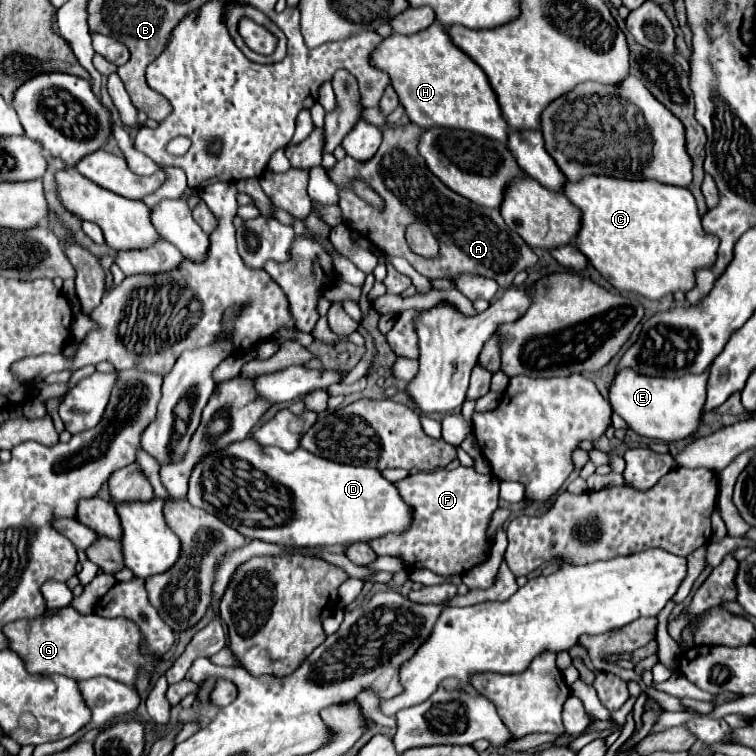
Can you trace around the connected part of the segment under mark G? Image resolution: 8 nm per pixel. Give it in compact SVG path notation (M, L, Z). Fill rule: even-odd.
M72 605L32 621L16 619L4 627L4 633L10 639L10 649L20 653L20 657L26 661L28 673L58 673L76 681L104 675L136 687L138 671L144 669L152 677L158 665L158 661L152 661L152 657L144 657L144 653L140 653L140 641L144 639L140 637L140 631L136 629L136 625L132 625L132 621L124 617L108 619L96 613L82 615Z

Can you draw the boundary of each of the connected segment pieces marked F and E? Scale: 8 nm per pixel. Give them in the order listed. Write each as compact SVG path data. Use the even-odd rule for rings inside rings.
M460 465L454 471L416 471L398 481L396 487L402 499L414 509L414 525L402 535L384 535L368 541L378 555L396 555L404 561L406 569L430 569L438 575L464 573L486 561L486 551L490 551L486 527L498 507L500 491L496 477L480 475L472 467Z
M620 369L610 383L610 405L614 409L614 413L618 413L632 431L636 431L638 435L646 435L650 439L660 439L660 441L678 441L678 439L686 439L690 437L700 421L702 415L702 407L704 407L704 399L706 399L706 383L708 383L708 373L710 369L706 369L700 375L684 375L684 377L674 377L674 379L666 379L666 377L644 377L642 373L636 373L634 369Z

